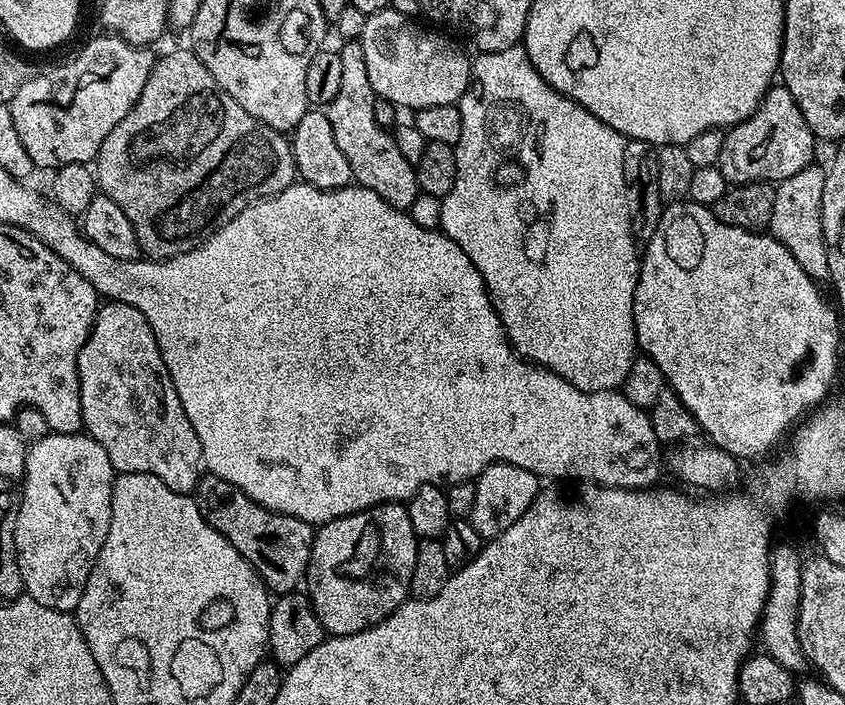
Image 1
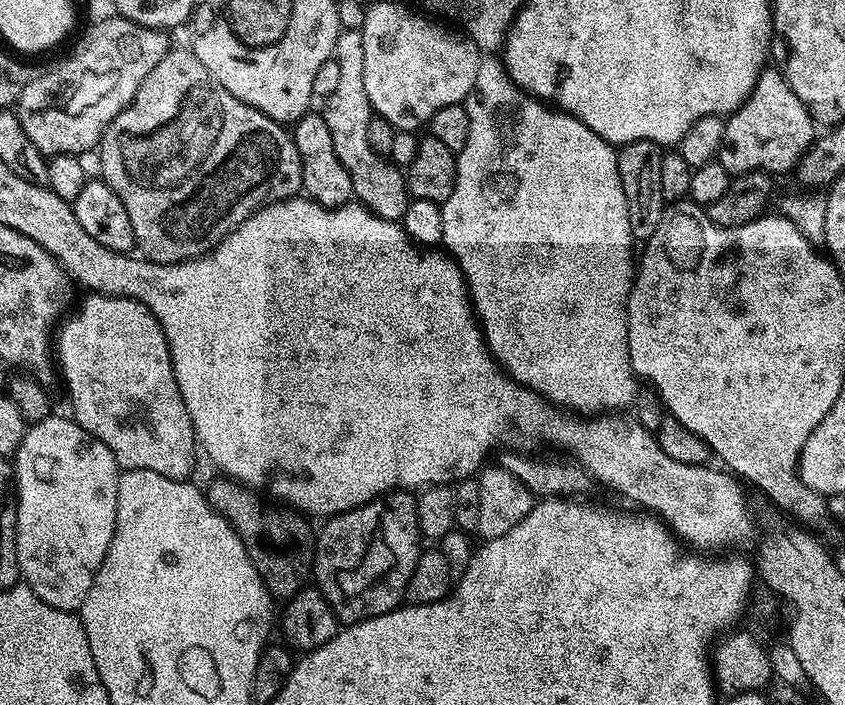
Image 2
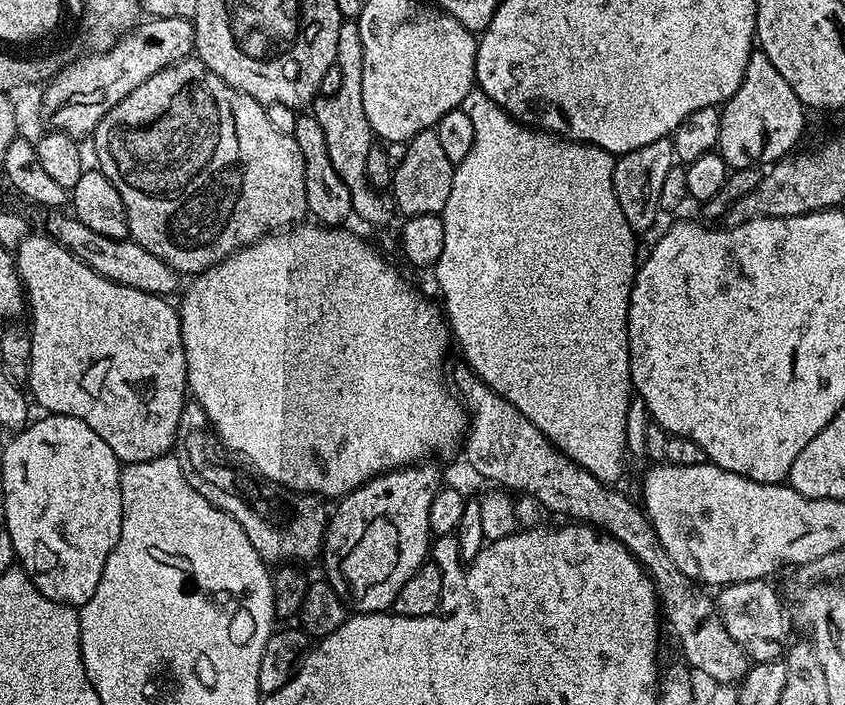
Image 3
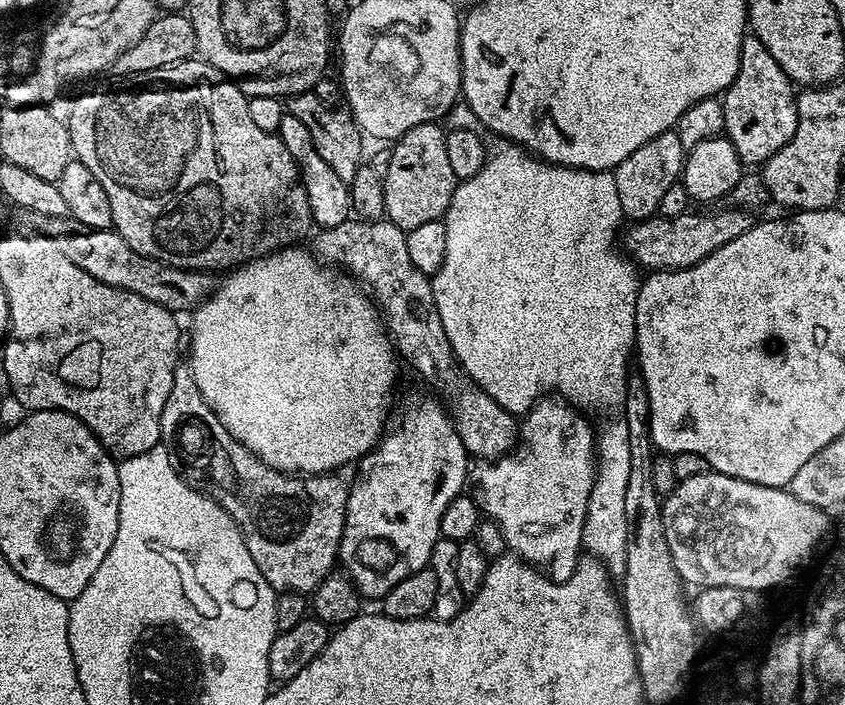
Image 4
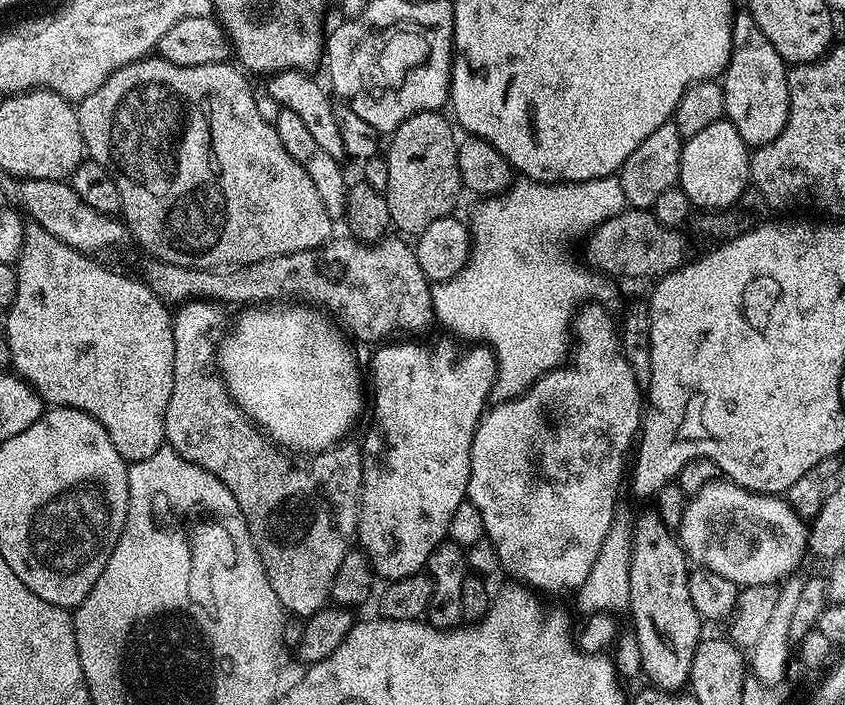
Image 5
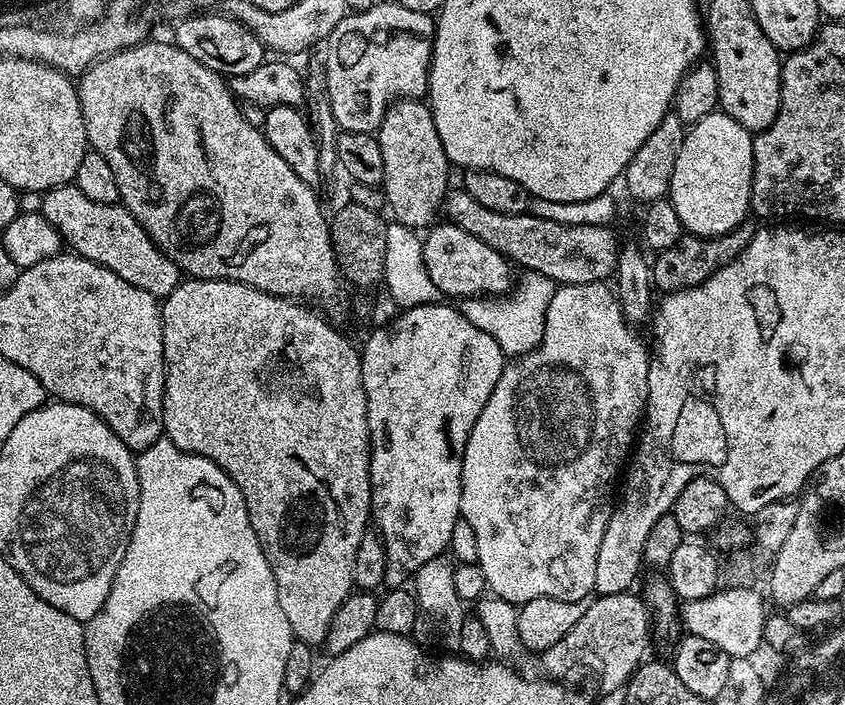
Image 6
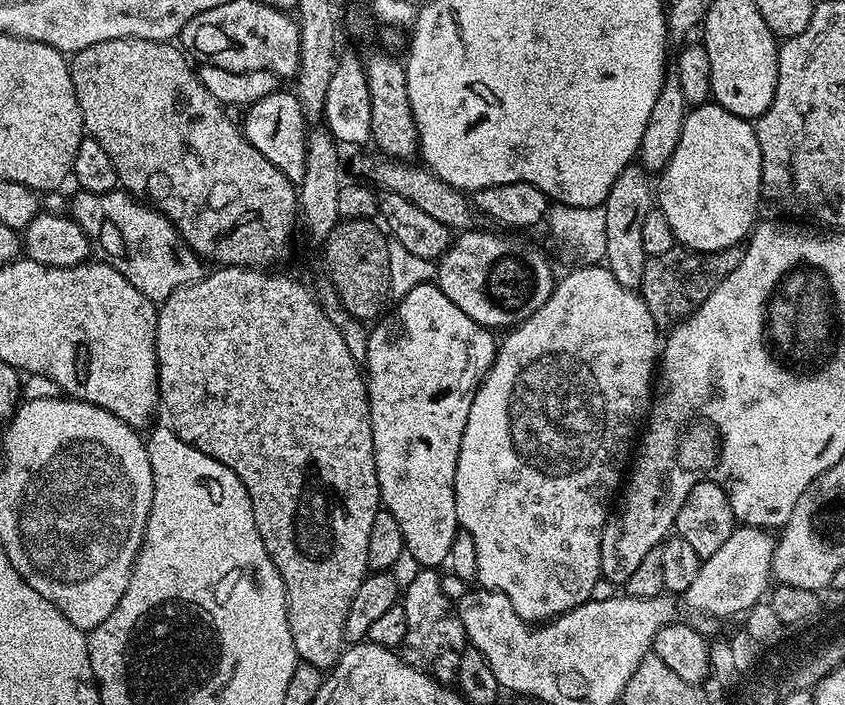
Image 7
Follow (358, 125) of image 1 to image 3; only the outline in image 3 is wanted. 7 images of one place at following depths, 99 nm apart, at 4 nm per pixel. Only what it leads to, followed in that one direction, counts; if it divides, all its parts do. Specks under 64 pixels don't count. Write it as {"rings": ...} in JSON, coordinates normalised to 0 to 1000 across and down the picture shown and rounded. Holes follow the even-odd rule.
{"rings":[[[407,28],[402,35],[402,55],[405,67],[400,75],[400,92],[405,102],[405,119],[394,136],[379,136],[368,149],[367,159],[374,166],[376,179],[381,179],[386,213],[391,213],[391,230],[395,230],[400,252],[405,252],[405,258],[409,258],[409,270],[414,270],[417,306],[431,318],[450,323],[470,311],[471,296],[463,277],[441,267],[433,252],[433,218],[438,218],[443,209],[443,189],[438,173],[433,173],[433,156],[428,156],[428,54],[425,33]]]}

